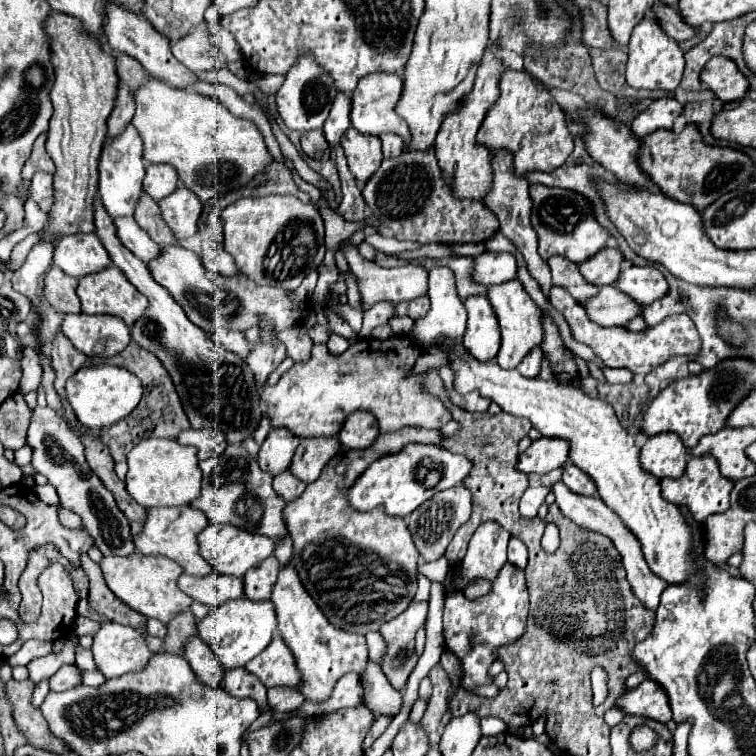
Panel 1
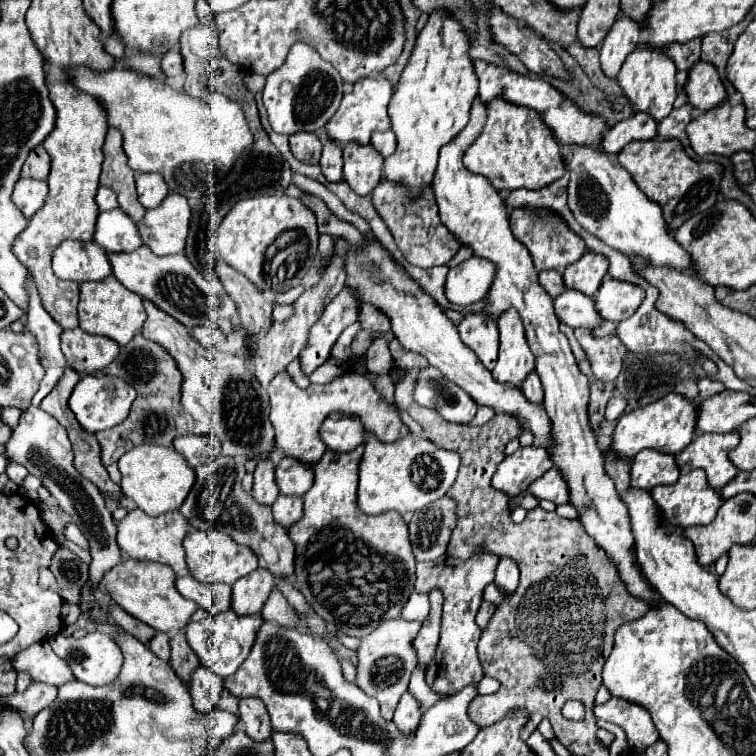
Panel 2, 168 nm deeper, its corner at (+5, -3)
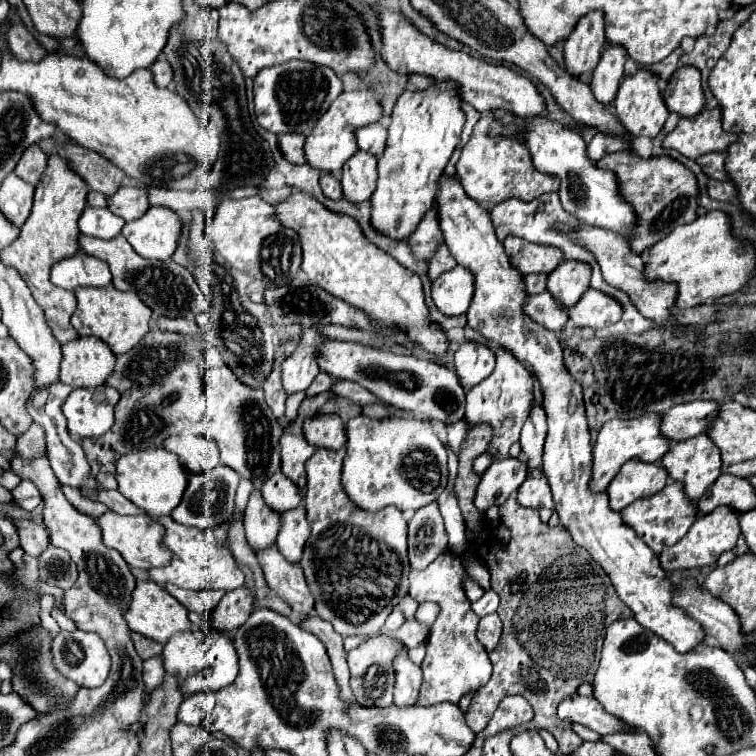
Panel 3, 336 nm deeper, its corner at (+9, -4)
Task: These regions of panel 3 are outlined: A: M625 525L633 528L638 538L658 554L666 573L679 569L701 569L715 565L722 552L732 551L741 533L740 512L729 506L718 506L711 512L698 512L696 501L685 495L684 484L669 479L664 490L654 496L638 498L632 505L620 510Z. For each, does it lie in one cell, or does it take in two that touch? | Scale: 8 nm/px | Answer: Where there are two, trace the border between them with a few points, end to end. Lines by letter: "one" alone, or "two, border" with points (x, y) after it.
A: two, border (700, 513), (688, 531), (673, 545), (667, 546), (658, 555)

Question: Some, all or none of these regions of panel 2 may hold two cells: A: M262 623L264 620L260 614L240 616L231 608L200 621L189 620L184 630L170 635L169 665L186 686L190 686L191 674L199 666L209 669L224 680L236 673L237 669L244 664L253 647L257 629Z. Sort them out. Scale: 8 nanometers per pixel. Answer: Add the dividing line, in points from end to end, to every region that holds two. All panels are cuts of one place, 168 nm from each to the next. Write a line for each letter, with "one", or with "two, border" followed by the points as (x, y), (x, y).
A: two, border (184, 629), (186, 643), (197, 657), (200, 665)

